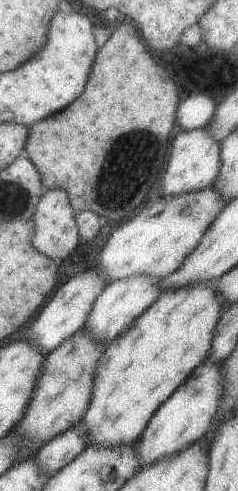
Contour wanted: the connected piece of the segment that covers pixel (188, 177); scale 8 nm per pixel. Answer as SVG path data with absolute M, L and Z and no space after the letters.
M204 129L182 130L170 148L170 158L166 164L166 172L160 178L162 195L179 195L214 186L220 168L219 142Z

